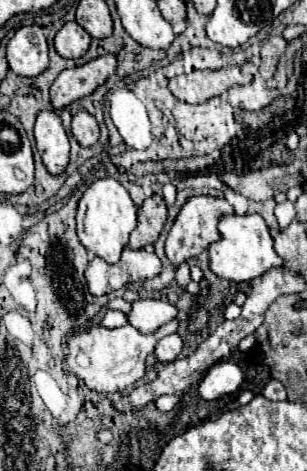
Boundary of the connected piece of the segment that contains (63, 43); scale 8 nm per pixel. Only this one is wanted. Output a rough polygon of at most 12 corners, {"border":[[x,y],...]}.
{"border":[[76,21],[56,33],[60,57],[76,59],[86,53],[92,37]]}

